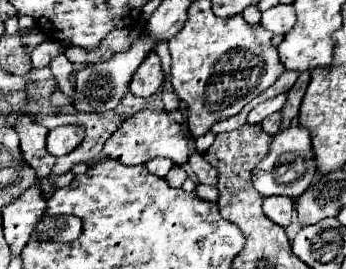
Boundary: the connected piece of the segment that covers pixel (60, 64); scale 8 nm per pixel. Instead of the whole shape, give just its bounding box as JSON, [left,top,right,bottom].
[49,54,73,94]

